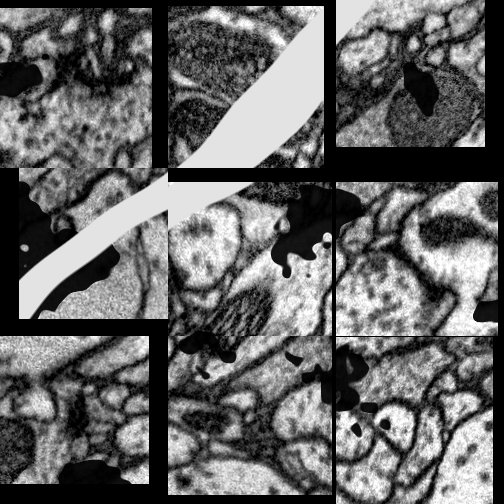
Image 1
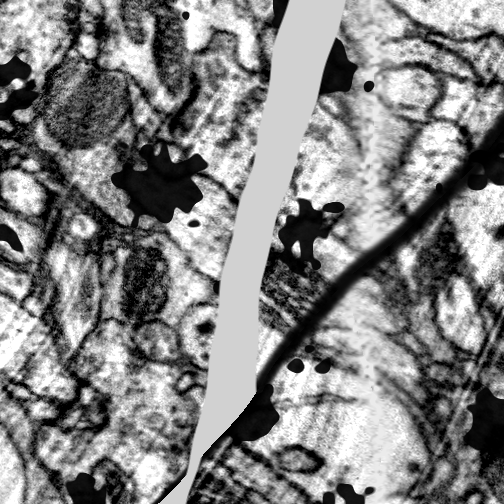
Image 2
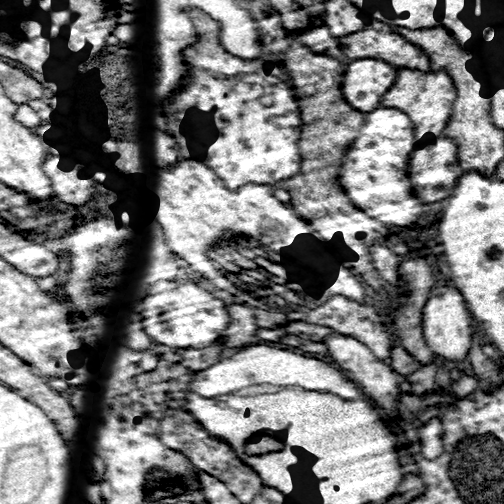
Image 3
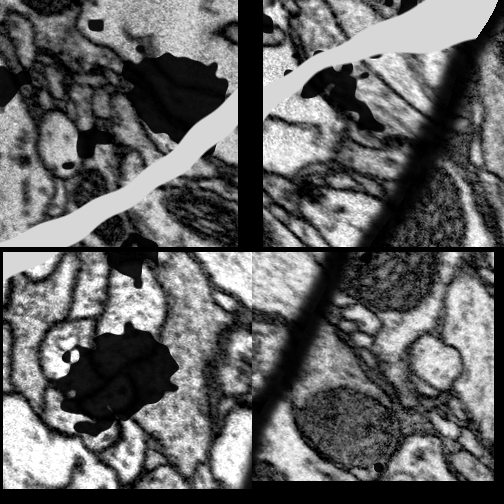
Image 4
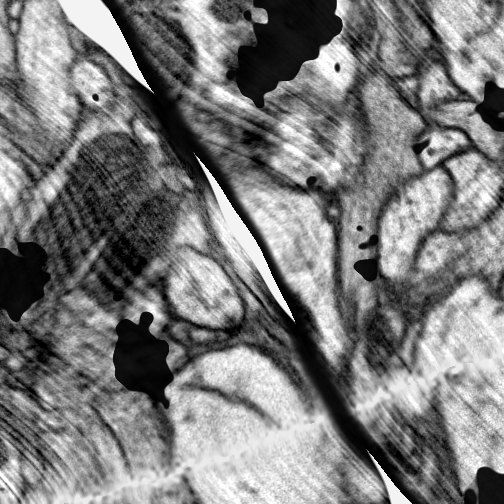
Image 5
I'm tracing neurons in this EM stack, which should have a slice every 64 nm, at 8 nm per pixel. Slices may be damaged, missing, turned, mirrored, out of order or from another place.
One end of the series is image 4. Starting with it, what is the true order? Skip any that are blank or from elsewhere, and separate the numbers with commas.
4, 5, 1, 3, 2

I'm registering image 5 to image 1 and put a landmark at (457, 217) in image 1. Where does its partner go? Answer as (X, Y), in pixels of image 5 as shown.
(230, 45)

